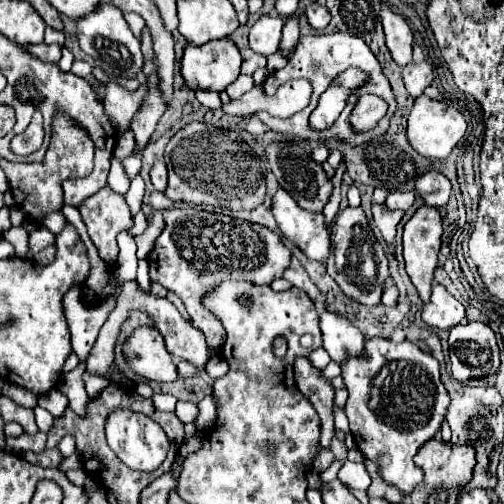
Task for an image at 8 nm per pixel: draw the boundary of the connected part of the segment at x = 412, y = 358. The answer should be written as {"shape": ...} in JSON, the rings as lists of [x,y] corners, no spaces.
{"shape":[[[374,337],[368,339],[362,359],[346,359],[342,377],[350,393],[344,413],[350,419],[350,431],[356,447],[366,459],[382,467],[384,481],[410,495],[422,483],[422,469],[414,463],[420,447],[434,439],[450,405],[446,387],[440,381],[440,363],[430,353],[422,353],[414,343]]]}

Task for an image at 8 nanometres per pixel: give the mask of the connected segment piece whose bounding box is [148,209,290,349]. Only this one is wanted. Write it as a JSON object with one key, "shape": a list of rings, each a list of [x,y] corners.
{"shape":[[[166,209],[164,221],[166,229],[156,239],[156,245],[148,259],[156,269],[156,273],[150,273],[150,279],[180,295],[194,327],[198,327],[206,335],[208,347],[218,349],[226,339],[226,331],[222,327],[222,321],[204,307],[202,295],[206,295],[206,291],[212,291],[226,279],[270,285],[274,279],[282,277],[282,271],[288,267],[290,249],[280,241],[276,233],[266,227],[258,227],[220,213],[208,213],[202,209]]]}

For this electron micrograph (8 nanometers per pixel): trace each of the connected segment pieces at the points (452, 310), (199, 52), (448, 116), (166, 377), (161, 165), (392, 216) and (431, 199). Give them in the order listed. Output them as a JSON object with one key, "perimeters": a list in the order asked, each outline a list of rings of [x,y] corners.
{"perimeters":[[[[434,283],[432,297],[422,309],[422,319],[434,329],[452,329],[466,321],[466,309],[444,285]]],[[[230,39],[200,47],[188,45],[182,55],[182,77],[194,91],[224,91],[240,75],[242,57]]],[[[426,95],[416,97],[410,117],[408,117],[408,141],[420,155],[424,155],[426,159],[432,159],[432,161],[446,159],[450,155],[450,151],[454,149],[454,145],[464,135],[464,131],[466,131],[466,121],[458,109],[454,109],[452,105],[446,105],[442,101],[434,101]]],[[[144,325],[134,329],[128,335],[122,353],[130,369],[144,379],[152,379],[158,383],[176,379],[176,365],[164,345],[162,335],[154,327]]],[[[156,161],[156,165],[150,171],[150,179],[158,191],[166,189],[166,163],[164,161]]],[[[372,205],[372,215],[374,215],[374,223],[378,225],[386,245],[388,245],[388,251],[394,251],[396,245],[394,245],[394,235],[396,235],[396,227],[404,215],[404,211],[398,211],[398,209],[388,209],[386,205]]],[[[428,171],[418,179],[416,191],[420,193],[426,205],[442,207],[450,199],[450,181],[440,171]]]]}

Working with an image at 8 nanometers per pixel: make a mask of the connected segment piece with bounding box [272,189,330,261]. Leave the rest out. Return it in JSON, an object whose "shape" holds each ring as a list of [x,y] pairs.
{"shape":[[[278,189],[272,197],[274,219],[286,239],[290,239],[308,259],[326,261],[330,255],[330,229],[324,213],[300,209],[296,201]]]}

